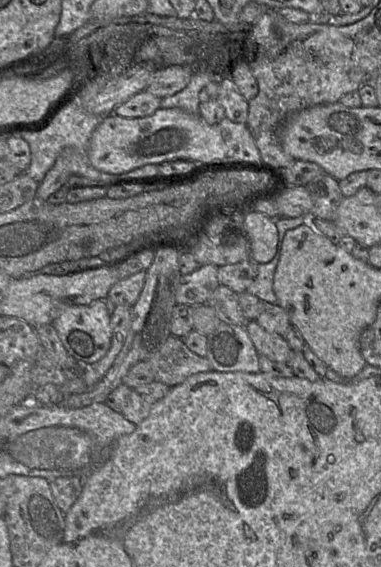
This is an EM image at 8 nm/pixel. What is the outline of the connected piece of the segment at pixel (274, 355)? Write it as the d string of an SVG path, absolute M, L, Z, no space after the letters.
M248 320L245 329L259 355L287 363L292 349L282 336L266 331L255 320Z

